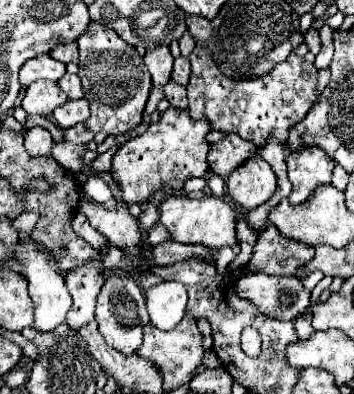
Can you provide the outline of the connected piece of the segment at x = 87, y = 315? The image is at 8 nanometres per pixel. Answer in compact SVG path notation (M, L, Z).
M87 262L85 266L69 270L65 274L65 282L73 296L73 306L67 314L67 324L79 330L81 326L85 326L95 318L93 316L95 300L105 282L105 274L101 272L99 266L95 266L93 262Z

